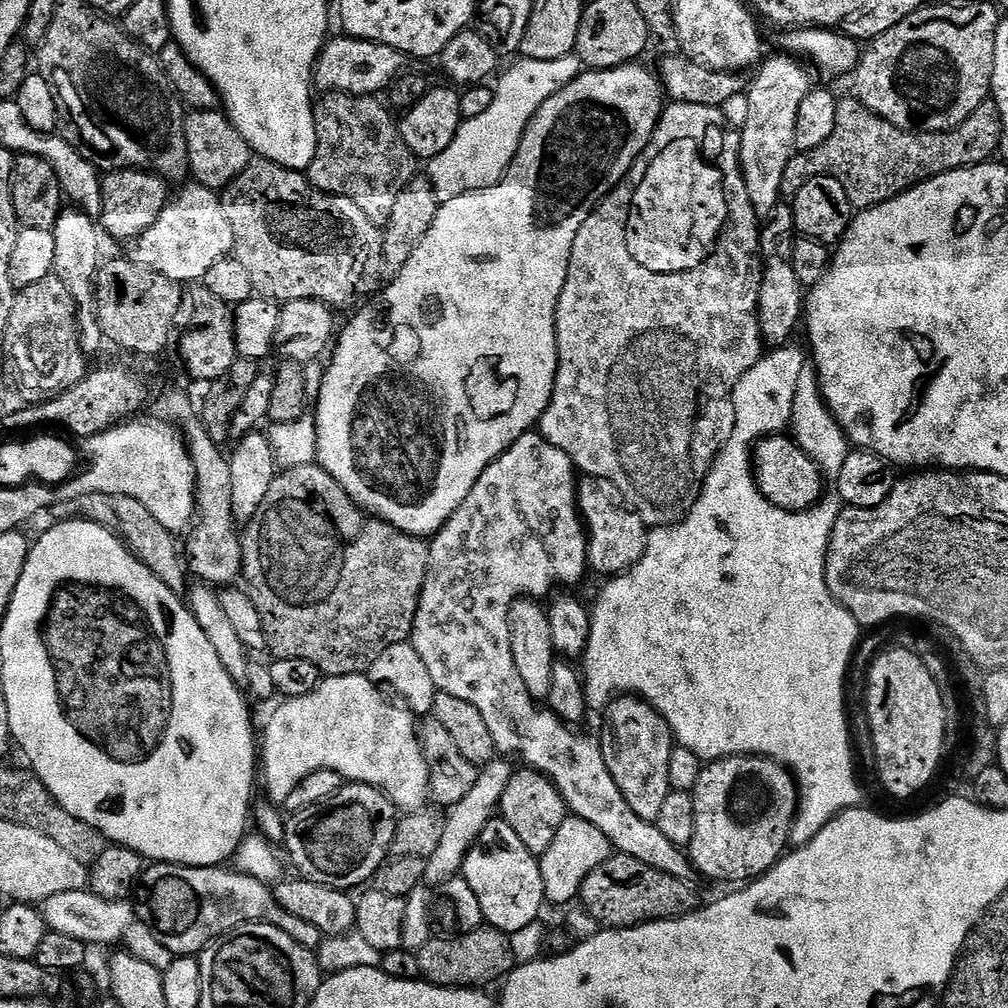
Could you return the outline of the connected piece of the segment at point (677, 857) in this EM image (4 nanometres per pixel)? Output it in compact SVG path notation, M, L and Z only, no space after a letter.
M538 434L514 441L499 458L486 466L470 494L466 494L462 506L458 506L456 513L431 537L428 569L410 643L418 658L422 658L437 693L461 700L482 714L482 722L486 722L486 730L490 730L492 746L497 753L508 758L521 756L531 771L549 777L560 791L565 809L600 830L617 853L638 858L638 862L646 862L646 866L654 866L654 870L684 878L690 872L687 855L672 844L670 838L663 836L655 823L638 818L638 814L630 810L626 798L622 798L622 790L618 790L614 778L610 778L610 770L606 770L604 755L595 739L575 736L571 732L573 729L559 717L543 716L536 709L539 708L537 701L526 690L512 657L508 609L521 598L547 597L553 590L563 589L560 588L563 584L576 584L584 572L589 571L588 541L578 511L578 479L575 475L572 459L552 444L545 443Z

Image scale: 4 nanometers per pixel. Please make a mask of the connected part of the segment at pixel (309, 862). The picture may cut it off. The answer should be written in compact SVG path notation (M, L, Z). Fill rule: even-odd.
M348 782L338 794L334 794L334 798L295 813L287 821L282 844L283 847L288 847L288 856L303 879L331 888L353 890L352 888L358 887L359 884L367 885L373 874L389 859L397 821L396 805L379 788L374 788L370 784Z

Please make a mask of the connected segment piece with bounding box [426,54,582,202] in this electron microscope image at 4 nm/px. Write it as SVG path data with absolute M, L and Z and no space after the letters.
M576 55L563 56L562 58L550 58L550 62L541 60L517 59L517 64L513 68L508 68L504 73L499 73L500 81L494 84L493 101L490 106L478 118L470 118L463 121L459 130L454 134L450 146L442 150L433 160L427 161L426 179L437 198L443 202L453 200L467 192L477 192L483 188L491 188L493 184L504 178L504 173L512 165L512 160L516 156L518 146L524 137L524 131L528 129L528 123L534 118L534 114L543 106L554 94L558 94L570 82L574 82L580 77L582 65Z

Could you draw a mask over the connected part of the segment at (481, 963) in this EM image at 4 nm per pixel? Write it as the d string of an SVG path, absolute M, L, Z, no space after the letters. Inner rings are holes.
M481 926L473 932L445 935L445 940L432 938L416 952L423 979L440 988L483 989L496 979L507 977L514 967L512 945L505 933L491 926Z

